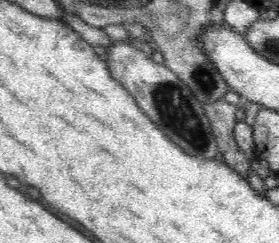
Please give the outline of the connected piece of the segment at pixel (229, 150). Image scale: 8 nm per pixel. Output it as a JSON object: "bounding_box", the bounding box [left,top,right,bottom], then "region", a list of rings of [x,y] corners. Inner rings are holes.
{"bounding_box":[204,98,255,179],"region":[[[221,98],[218,102],[208,104],[204,109],[218,142],[218,150],[223,154],[222,160],[246,179],[247,170],[255,165],[239,150],[234,137],[234,129],[238,124],[235,117],[238,106],[233,106]]]}

